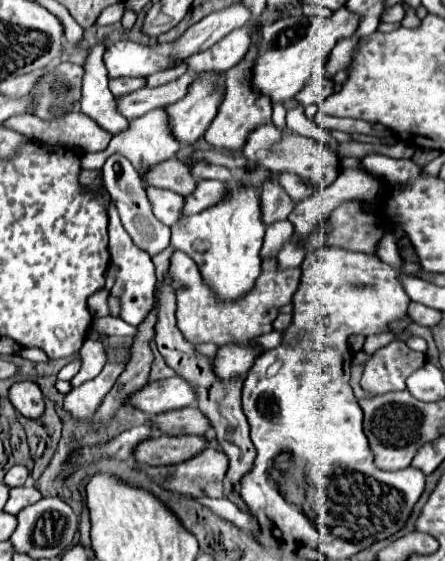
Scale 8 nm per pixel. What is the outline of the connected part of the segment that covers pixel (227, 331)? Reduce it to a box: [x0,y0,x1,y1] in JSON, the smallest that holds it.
[170,250,300,346]

